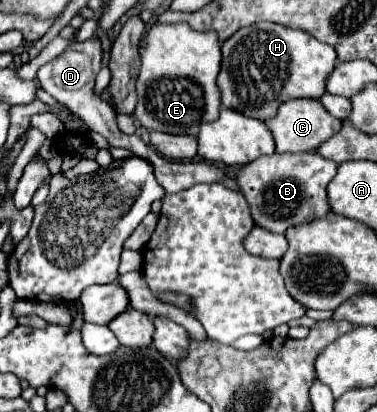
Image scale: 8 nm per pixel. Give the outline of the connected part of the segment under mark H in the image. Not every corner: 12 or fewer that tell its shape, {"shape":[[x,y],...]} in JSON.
{"shape":[[254,23],[222,43],[222,105],[320,99],[336,51]]}

